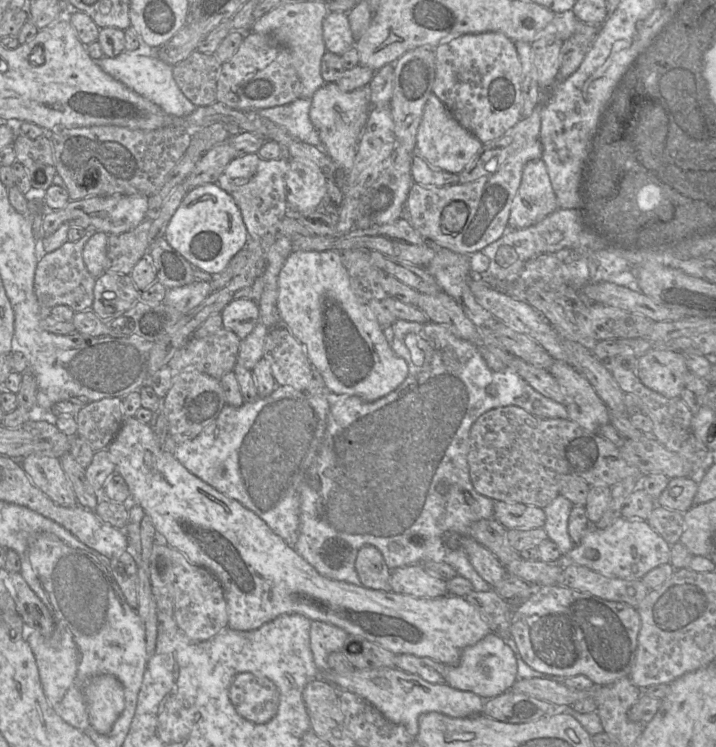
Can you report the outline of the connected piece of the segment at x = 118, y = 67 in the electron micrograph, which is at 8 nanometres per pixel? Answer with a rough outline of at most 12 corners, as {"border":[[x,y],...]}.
{"border":[[144,46],[93,62],[169,116],[196,106]]}

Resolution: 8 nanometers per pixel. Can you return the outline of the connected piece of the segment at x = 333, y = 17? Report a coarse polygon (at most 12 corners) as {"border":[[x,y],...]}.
{"border":[[348,16],[323,21],[326,51],[342,55],[356,42]]}

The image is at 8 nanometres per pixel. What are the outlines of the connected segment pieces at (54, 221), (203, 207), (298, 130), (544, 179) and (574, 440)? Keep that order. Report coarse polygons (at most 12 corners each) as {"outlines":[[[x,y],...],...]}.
{"outlines":[[[148,197],[70,200],[43,215],[44,238],[74,218],[121,234],[149,217]],[[217,183],[188,190],[164,238],[194,268],[227,267],[249,236]],[[311,98],[255,113],[298,140],[322,147],[310,120]],[[542,158],[528,162],[508,229],[535,225],[560,209]],[[494,408],[470,430],[471,482],[541,509],[559,476],[644,475],[569,418]]]}

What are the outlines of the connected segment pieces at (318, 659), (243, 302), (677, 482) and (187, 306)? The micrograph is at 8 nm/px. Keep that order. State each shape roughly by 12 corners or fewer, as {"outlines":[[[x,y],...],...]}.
{"outlines":[[[312,621],[310,647],[320,672],[340,652],[349,634],[332,624]],[[236,299],[224,307],[223,327],[242,340],[259,322],[258,304]],[[671,478],[656,505],[684,513],[693,506],[698,483]],[[210,281],[167,289],[163,303],[185,314],[213,292]]]}

